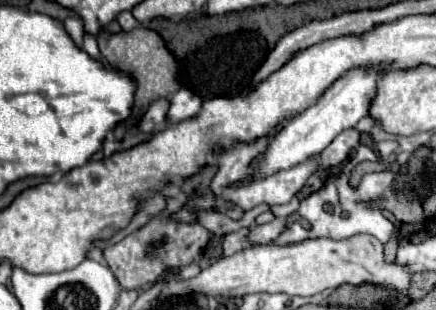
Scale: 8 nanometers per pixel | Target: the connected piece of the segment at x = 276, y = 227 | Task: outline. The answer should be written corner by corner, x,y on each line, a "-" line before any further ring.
275,217
273,221
269,221
269,223
265,223
265,225
253,225
253,227
251,227
251,233
249,233
249,239
251,239
251,243
255,243
255,245
273,243
285,229
287,229
287,221

